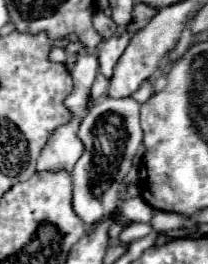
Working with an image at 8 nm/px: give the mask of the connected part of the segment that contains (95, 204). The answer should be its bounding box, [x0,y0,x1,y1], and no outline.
[71,97,143,225]

